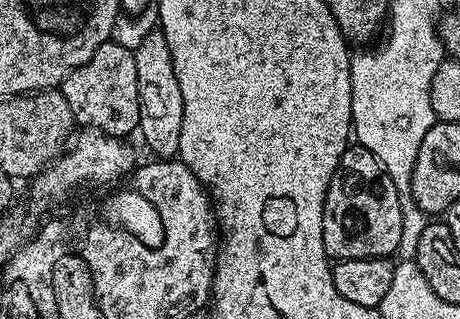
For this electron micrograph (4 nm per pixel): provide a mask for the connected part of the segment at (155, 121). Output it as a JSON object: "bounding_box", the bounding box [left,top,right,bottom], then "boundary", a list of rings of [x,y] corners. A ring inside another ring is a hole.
{"bounding_box":[133,29,183,160],"boundary":[[[160,29],[148,31],[133,56],[139,85],[139,136],[158,160],[174,158],[179,149],[179,129],[183,129],[183,92],[179,89],[179,77],[175,77],[175,65],[171,65],[165,34]]]}

